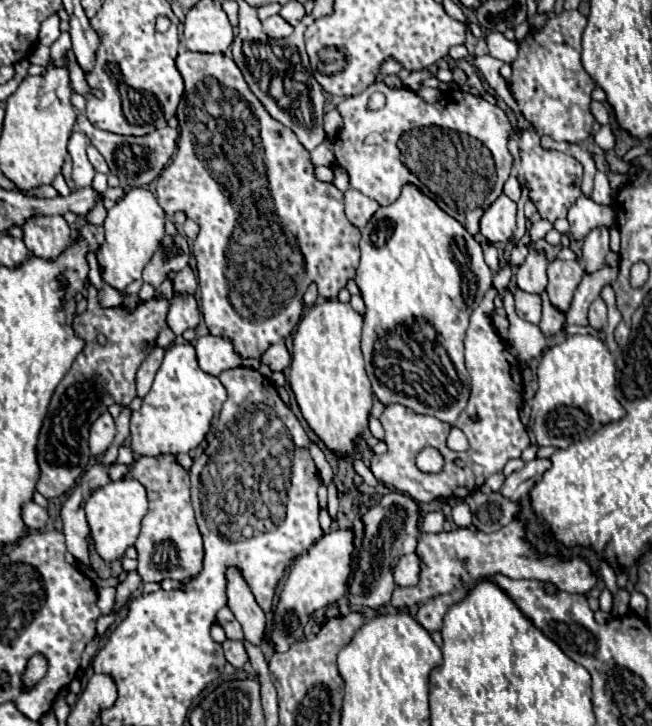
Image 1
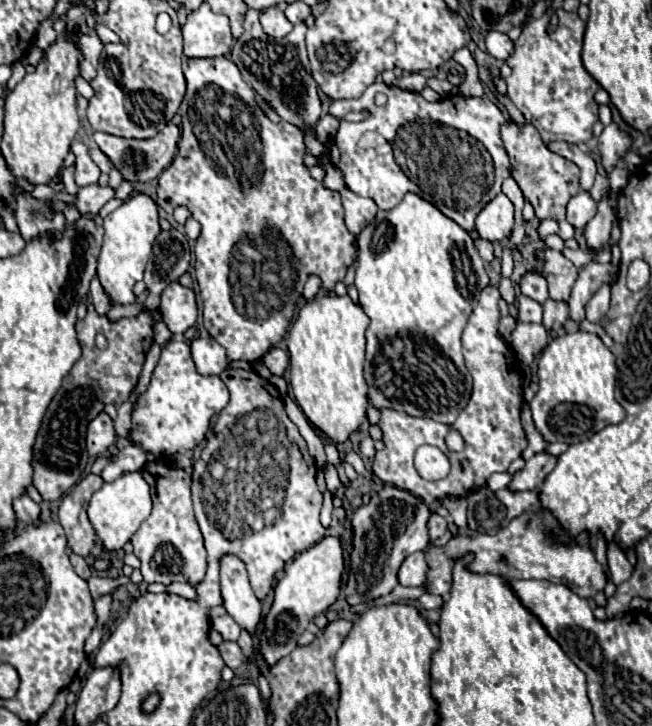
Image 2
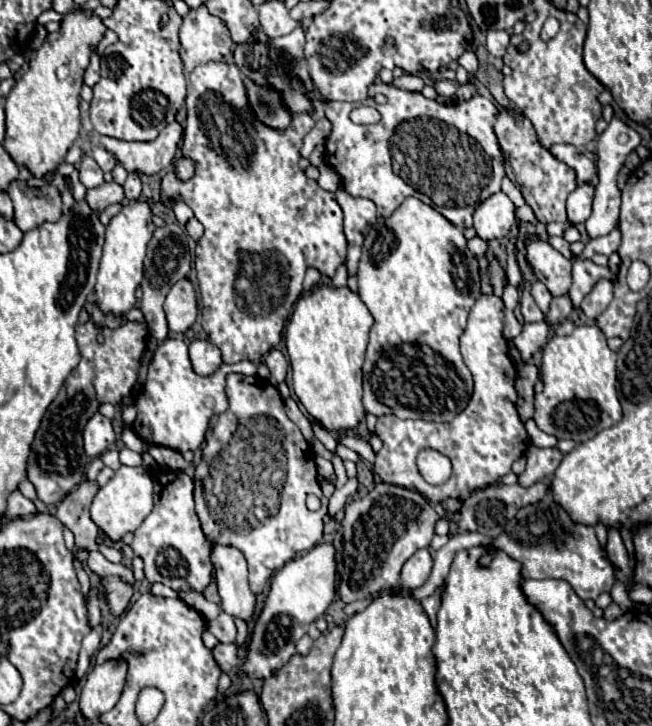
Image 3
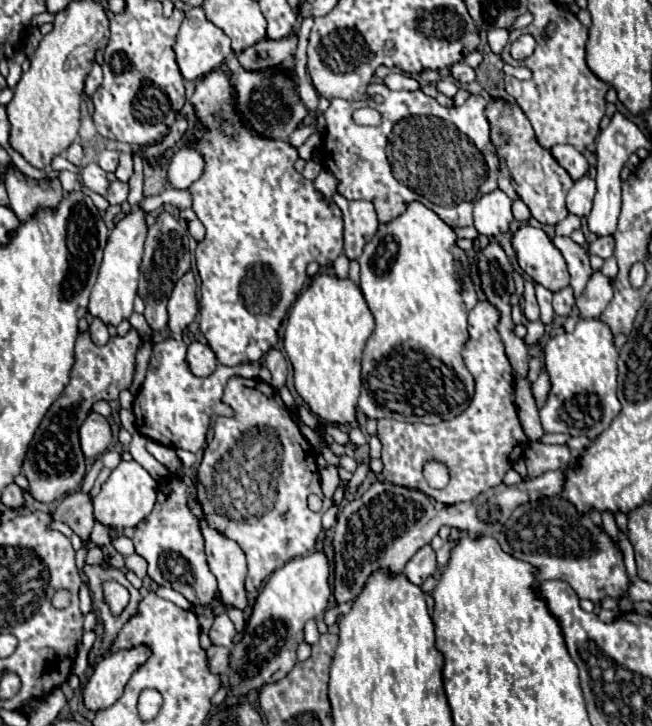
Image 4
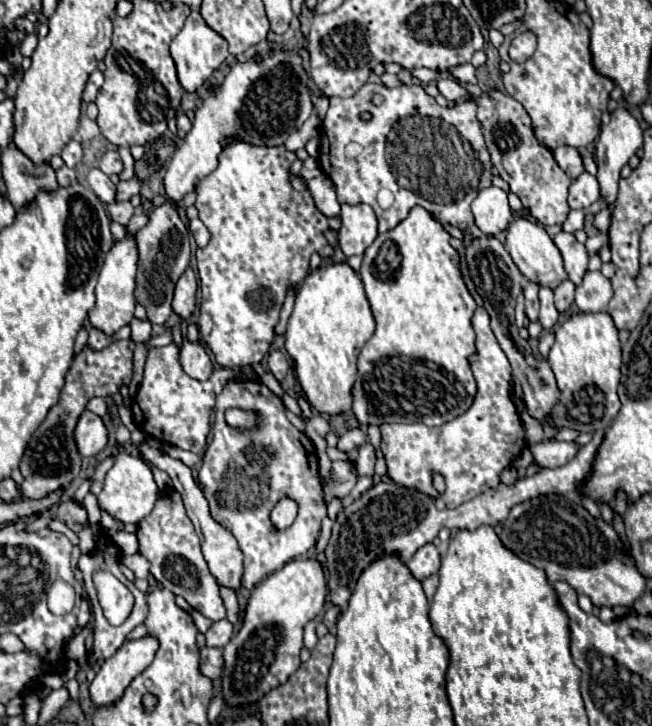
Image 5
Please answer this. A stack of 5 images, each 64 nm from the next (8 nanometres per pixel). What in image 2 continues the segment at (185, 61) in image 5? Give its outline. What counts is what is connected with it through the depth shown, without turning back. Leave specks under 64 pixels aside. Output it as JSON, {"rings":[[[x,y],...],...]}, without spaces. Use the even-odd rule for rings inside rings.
{"rings":[[[202,2],[198,10],[188,12],[182,36],[184,36],[184,54],[188,58],[224,56],[232,50],[234,44],[228,18],[224,14],[214,14],[208,2]]]}

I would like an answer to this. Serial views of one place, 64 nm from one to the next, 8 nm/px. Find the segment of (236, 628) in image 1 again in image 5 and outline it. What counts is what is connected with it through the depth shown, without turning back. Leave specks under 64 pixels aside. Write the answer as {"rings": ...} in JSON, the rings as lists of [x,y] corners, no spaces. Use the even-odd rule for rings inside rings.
{"rings":[[[224,618],[210,626],[206,632],[206,646],[226,646],[234,634],[234,626]]]}

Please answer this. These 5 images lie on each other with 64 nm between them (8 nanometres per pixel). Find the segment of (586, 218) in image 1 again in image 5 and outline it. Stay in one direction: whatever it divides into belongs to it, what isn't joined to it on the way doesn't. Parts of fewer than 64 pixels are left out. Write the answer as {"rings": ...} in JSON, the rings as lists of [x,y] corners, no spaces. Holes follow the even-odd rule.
{"rings":[[[584,172],[580,174],[568,192],[568,206],[572,210],[586,210],[588,206],[592,206],[596,200],[600,198],[600,188],[598,188],[598,180]]]}

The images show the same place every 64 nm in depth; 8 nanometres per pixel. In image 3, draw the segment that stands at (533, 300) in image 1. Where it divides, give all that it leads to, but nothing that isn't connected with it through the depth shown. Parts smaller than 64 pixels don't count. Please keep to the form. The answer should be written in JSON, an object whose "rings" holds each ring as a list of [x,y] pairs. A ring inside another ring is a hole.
{"rings":[[[524,290],[522,296],[520,296],[520,308],[522,308],[524,322],[542,322],[542,320],[544,320],[542,310],[540,310],[538,304],[532,300],[532,294],[530,294],[528,290]]]}

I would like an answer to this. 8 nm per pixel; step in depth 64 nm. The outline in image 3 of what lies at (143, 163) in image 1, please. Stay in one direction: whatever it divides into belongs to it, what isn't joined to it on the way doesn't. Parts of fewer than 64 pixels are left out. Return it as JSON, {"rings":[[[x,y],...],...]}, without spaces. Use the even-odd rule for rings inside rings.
{"rings":[[[175,121],[166,124],[156,140],[150,140],[150,142],[126,142],[126,140],[110,138],[110,136],[100,136],[100,144],[102,144],[102,146],[116,158],[116,162],[118,162],[120,166],[124,166],[128,172],[152,176],[152,174],[158,174],[158,172],[162,172],[163,170],[169,171],[173,168],[172,162],[176,156],[183,131],[184,128]]]}

